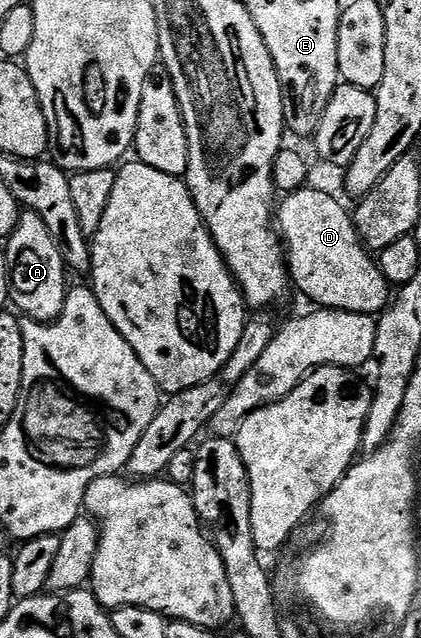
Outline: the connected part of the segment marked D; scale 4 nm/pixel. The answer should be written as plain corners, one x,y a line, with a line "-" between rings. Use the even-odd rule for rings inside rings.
309,186
300,188
297,192
289,192
279,201
278,207
274,212
274,224
278,229
282,241
282,247
286,253
286,263
288,266
288,274
294,288
297,288
302,295
308,300
313,300
313,305
319,306
324,310
331,310
333,312
357,312
358,314
366,314
370,317
375,317
377,314
384,311
388,307
390,301
393,299
394,292
390,287
388,279
382,274
379,263
374,259
373,253
364,247
364,243
360,241
360,235
356,229
356,224
352,221
352,212
349,209
344,209
340,205
341,201
337,197
330,194
324,194
319,190
314,190

